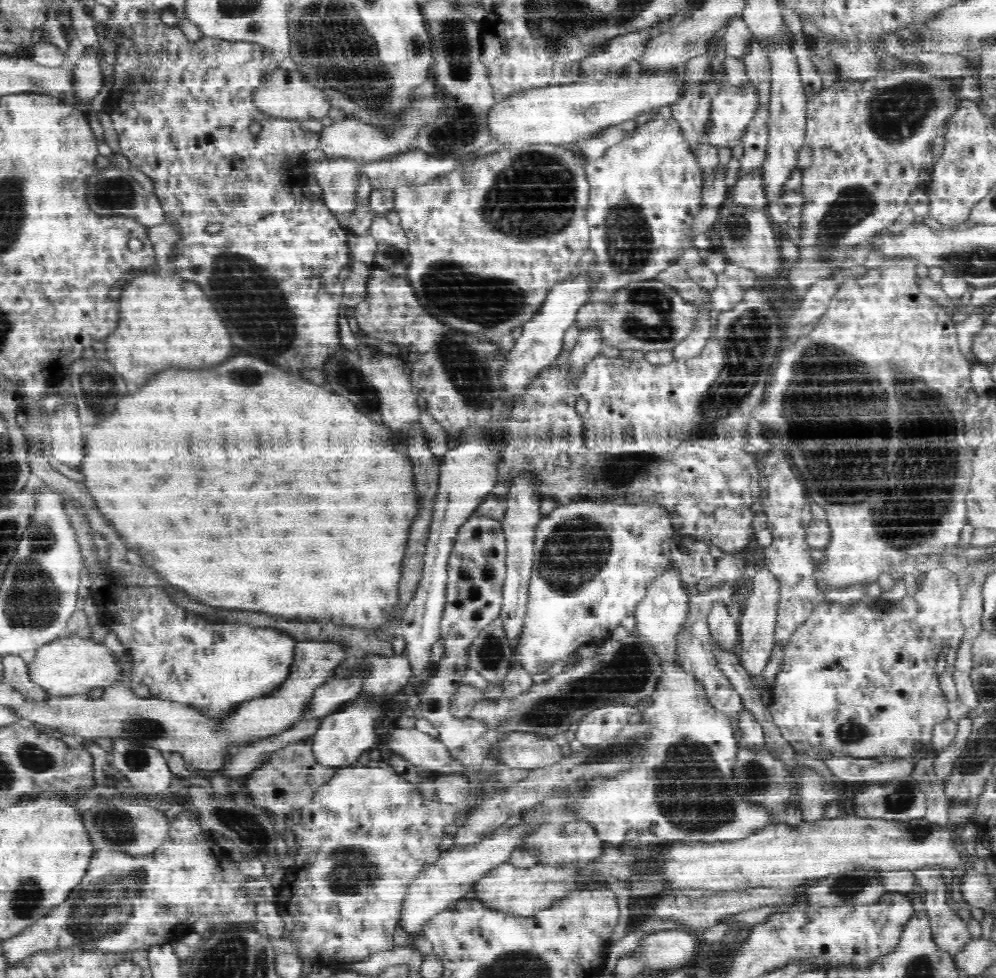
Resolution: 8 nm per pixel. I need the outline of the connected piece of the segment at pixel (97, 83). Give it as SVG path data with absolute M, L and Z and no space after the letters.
M100 45L84 46L84 52L74 68L79 92L76 98L83 102L90 102L103 86L102 52Z

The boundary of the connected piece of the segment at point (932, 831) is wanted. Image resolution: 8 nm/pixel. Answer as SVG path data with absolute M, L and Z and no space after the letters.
M840 814L840 816L834 816L834 818L827 817L818 817L817 819L804 819L797 821L794 824L786 824L786 822L780 820L776 824L766 824L766 826L756 829L756 832L752 831L752 834L747 834L746 838L740 838L740 840L730 840L730 842L714 842L714 844L674 844L672 848L668 848L664 852L664 868L667 868L667 874L670 879L672 879L672 889L671 892L679 888L701 888L708 889L712 888L714 890L726 891L734 890L734 888L746 888L746 886L778 886L778 888L784 888L784 886L800 886L804 884L804 880L810 880L810 878L822 878L834 872L850 872L854 868L860 866L872 866L873 868L878 868L882 871L900 871L900 870L909 870L916 871L920 866L930 866L930 864L939 864L939 866L948 866L950 864L956 864L956 860L960 858L960 862L964 862L964 854L954 854L952 848L958 848L958 838L955 839L955 843L950 844L952 838L948 833L948 829L938 828L938 825L933 825L931 822L928 822L924 817L920 818L911 818L908 820L888 820L881 818L872 818L865 816L856 816L856 814Z

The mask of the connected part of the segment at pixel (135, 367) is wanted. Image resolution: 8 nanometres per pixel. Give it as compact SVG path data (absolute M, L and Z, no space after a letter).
M150 273L133 278L130 284L123 287L122 295L118 298L118 304L123 308L121 319L118 328L108 336L105 346L108 360L130 384L142 388L164 370L206 370L234 356L230 340L232 336L210 298L202 292L202 286L176 274L160 276Z

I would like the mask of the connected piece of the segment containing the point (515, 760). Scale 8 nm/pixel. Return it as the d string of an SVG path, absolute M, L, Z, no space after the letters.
M512 732L512 734L508 736L508 742L504 742L504 744L500 746L500 749L502 749L504 764L523 769L548 766L564 758L562 748L552 737L543 737L542 735L536 734L536 732Z

